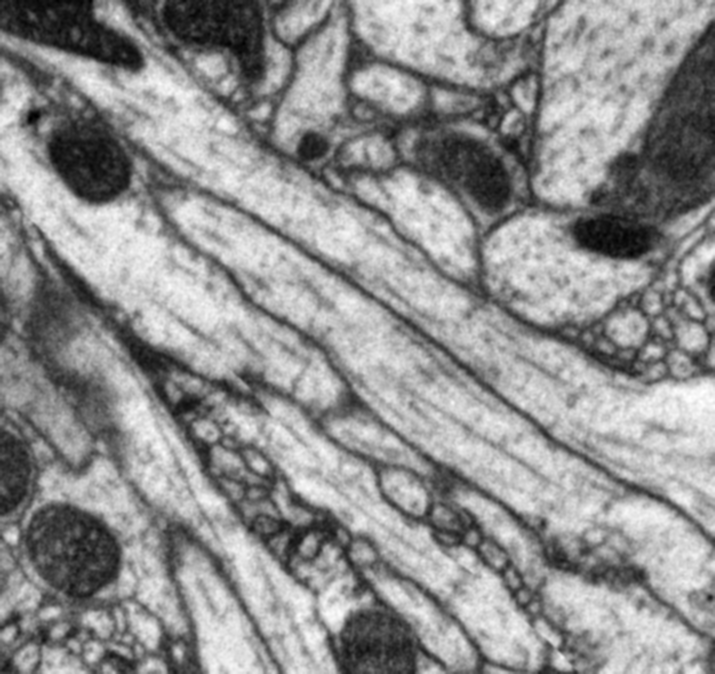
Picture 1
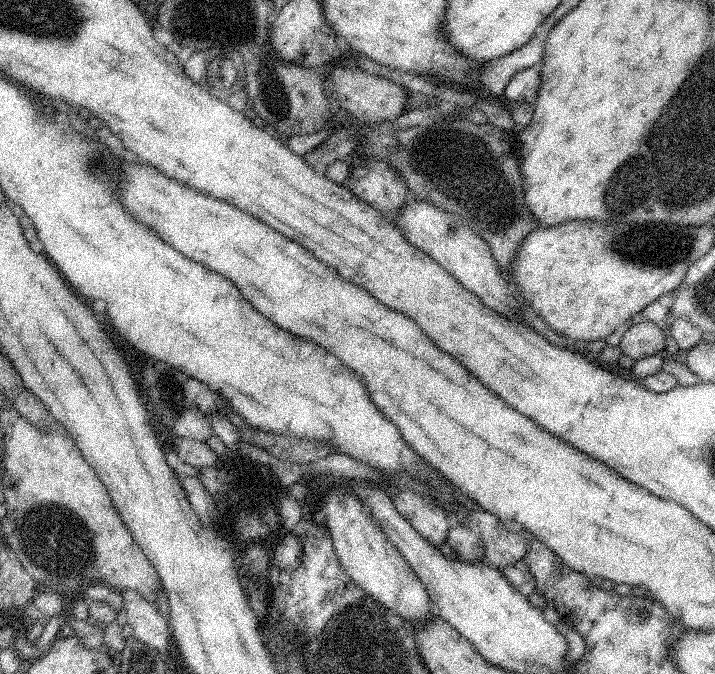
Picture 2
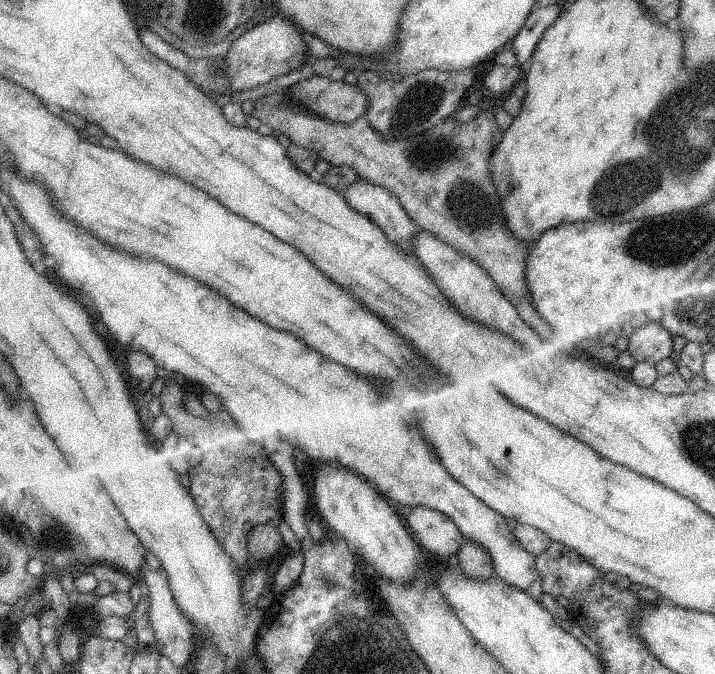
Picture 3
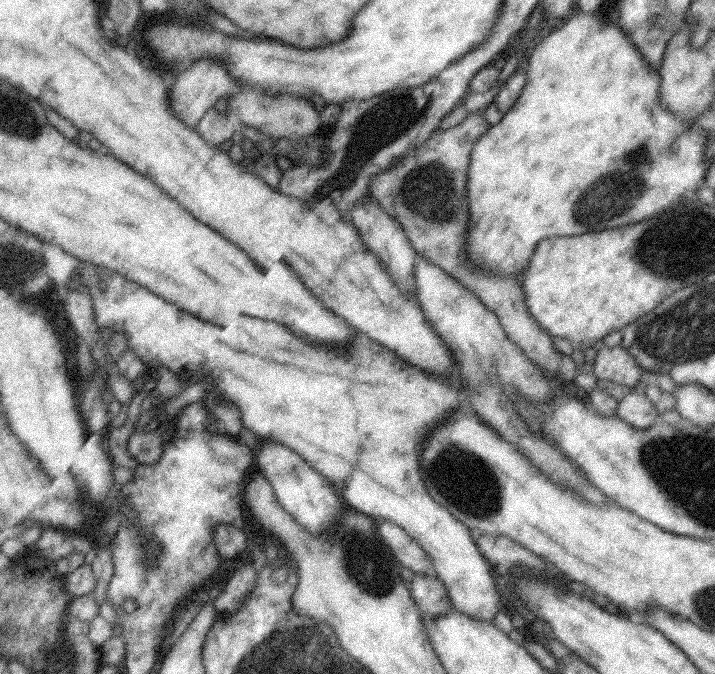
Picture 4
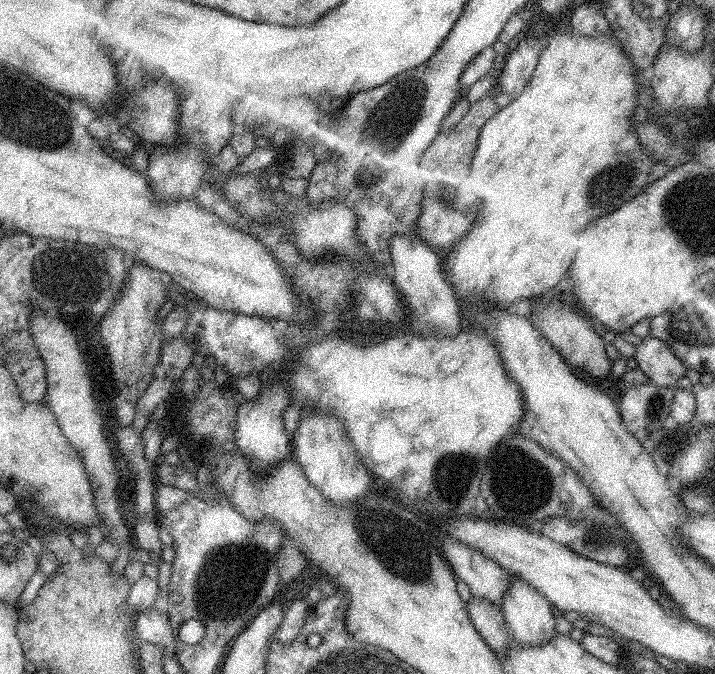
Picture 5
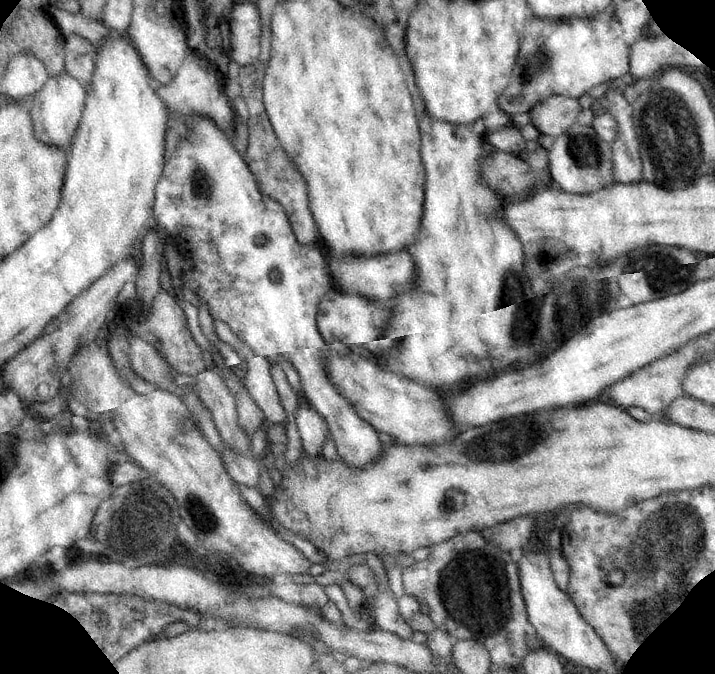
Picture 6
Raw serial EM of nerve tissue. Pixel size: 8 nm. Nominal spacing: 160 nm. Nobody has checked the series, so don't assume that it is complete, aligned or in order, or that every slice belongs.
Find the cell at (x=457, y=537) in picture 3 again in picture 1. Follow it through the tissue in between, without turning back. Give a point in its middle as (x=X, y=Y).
(x=409, y=494)

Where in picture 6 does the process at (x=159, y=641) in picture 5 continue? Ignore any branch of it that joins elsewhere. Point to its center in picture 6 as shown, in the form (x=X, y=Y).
(x=472, y=659)

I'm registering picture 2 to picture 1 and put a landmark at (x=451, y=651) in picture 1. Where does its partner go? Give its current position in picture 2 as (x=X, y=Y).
(x=441, y=643)

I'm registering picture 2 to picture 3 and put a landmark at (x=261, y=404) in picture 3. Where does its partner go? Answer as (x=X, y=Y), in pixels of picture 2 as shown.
(x=267, y=402)

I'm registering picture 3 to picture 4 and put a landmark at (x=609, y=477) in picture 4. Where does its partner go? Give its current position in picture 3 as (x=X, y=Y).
(x=651, y=460)

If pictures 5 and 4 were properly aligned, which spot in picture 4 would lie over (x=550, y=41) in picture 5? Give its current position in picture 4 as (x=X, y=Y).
(x=547, y=54)

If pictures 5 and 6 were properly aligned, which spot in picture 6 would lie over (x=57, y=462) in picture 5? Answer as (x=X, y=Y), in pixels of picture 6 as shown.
(x=278, y=652)

